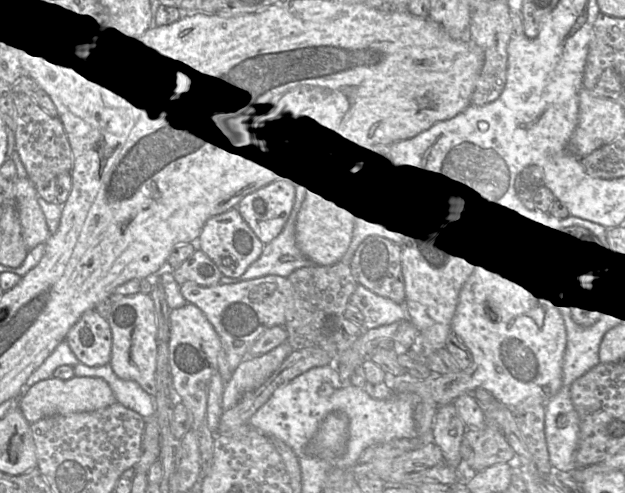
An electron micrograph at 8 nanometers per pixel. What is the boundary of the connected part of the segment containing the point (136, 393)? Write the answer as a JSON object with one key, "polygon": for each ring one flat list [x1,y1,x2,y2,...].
{"polygon":[[78,363,74,367,74,376,102,378,111,387,117,402,137,412,144,418,153,416,155,412,153,397,137,382,119,378,109,363,96,367]]}

